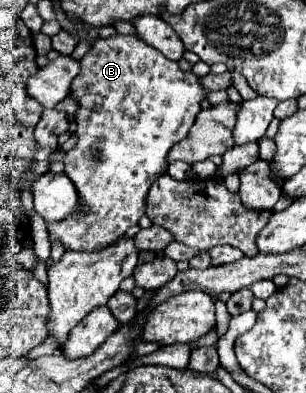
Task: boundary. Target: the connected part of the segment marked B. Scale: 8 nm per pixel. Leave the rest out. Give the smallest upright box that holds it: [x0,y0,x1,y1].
[47,33,205,252]

